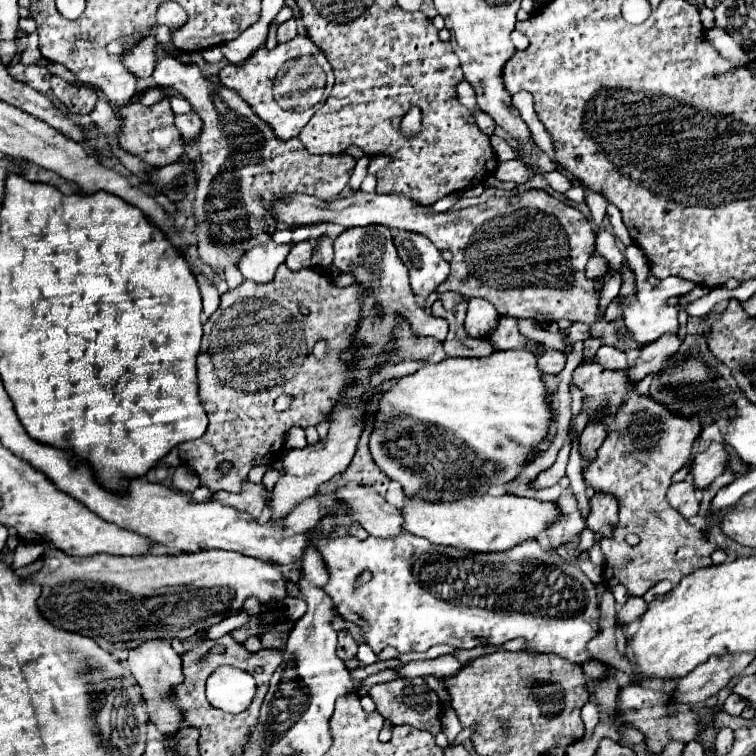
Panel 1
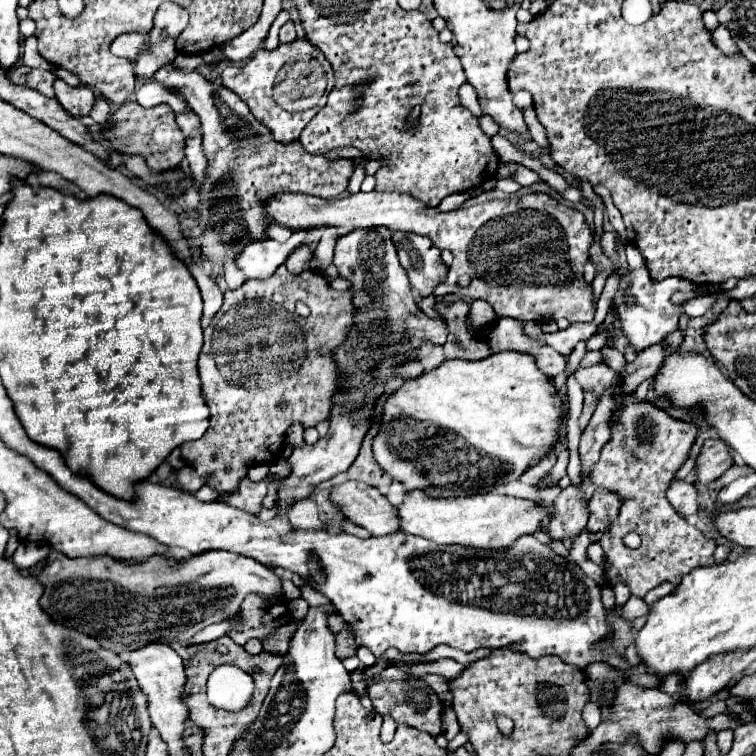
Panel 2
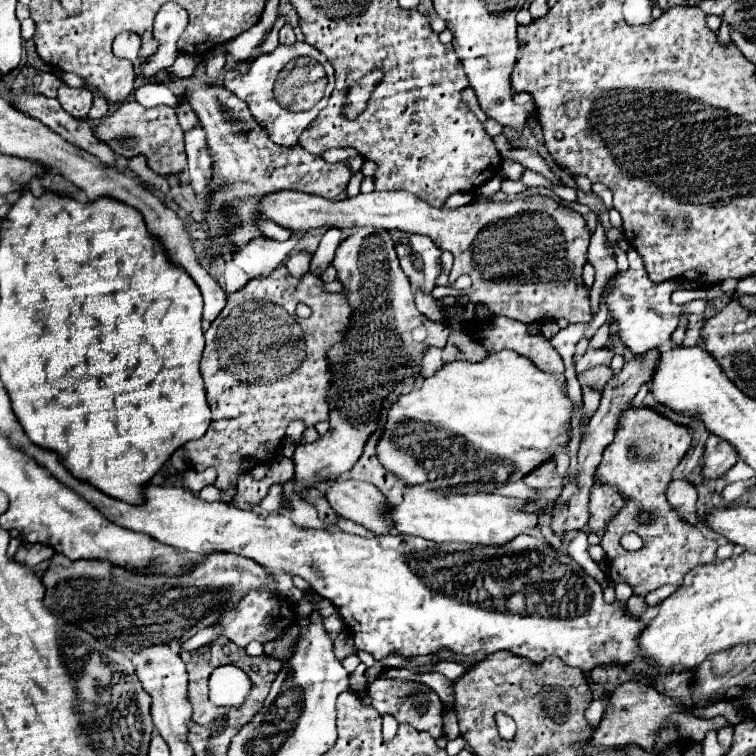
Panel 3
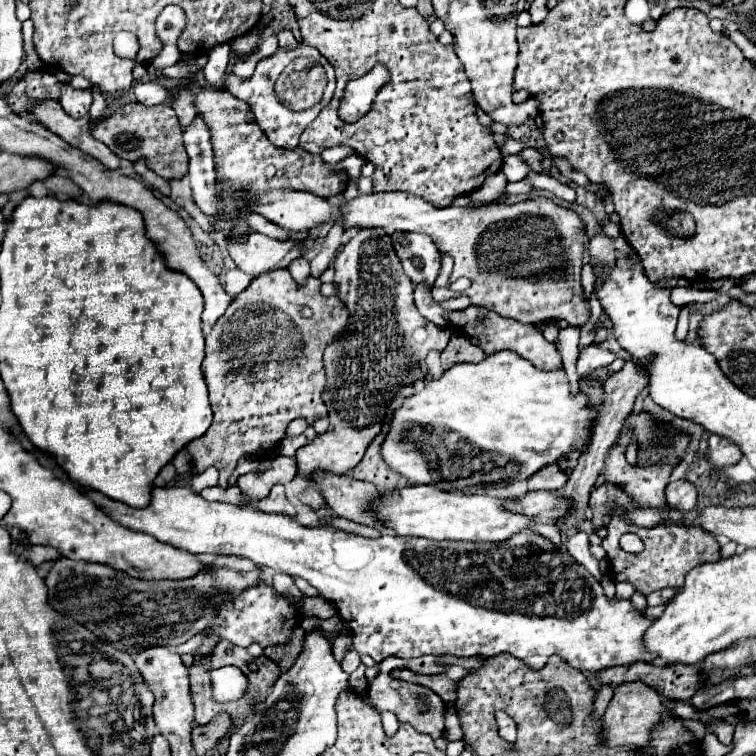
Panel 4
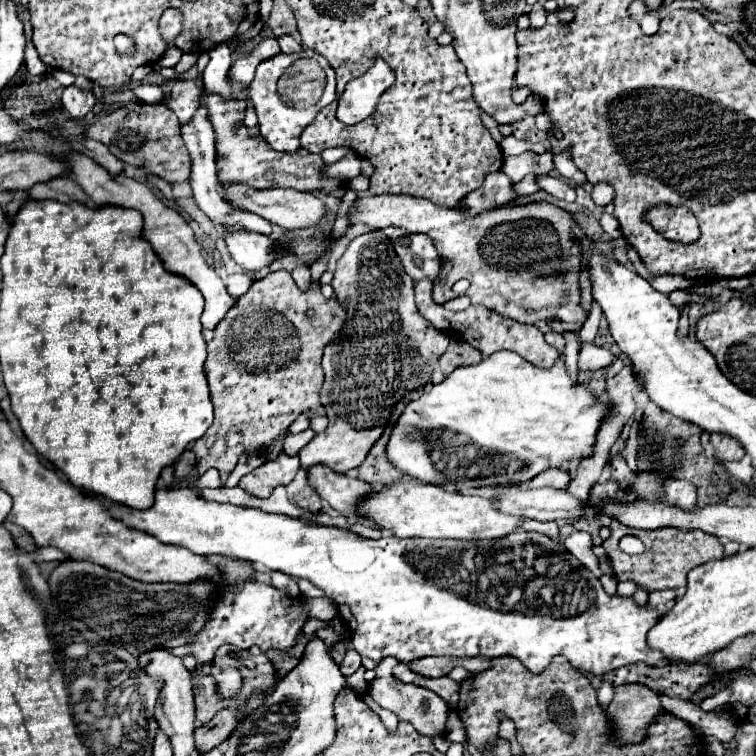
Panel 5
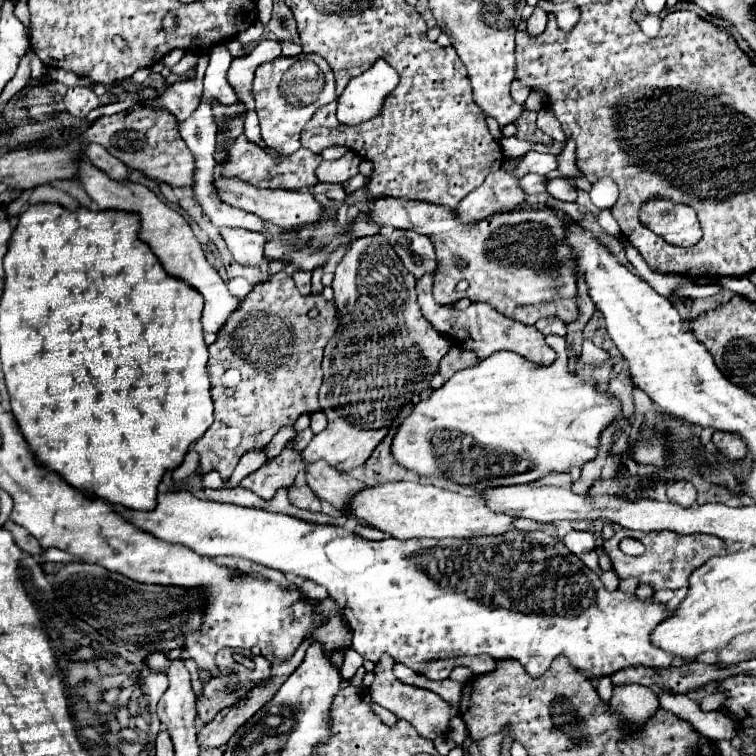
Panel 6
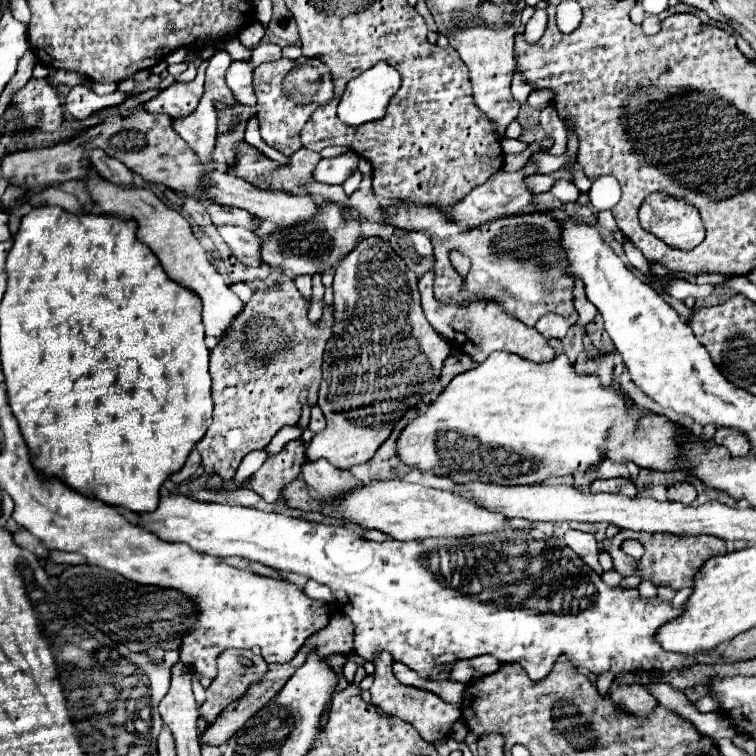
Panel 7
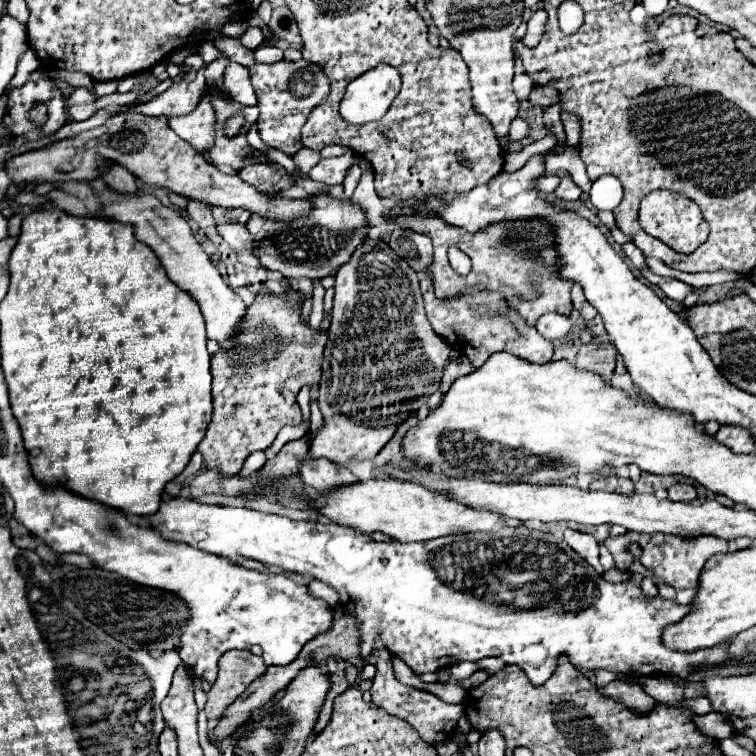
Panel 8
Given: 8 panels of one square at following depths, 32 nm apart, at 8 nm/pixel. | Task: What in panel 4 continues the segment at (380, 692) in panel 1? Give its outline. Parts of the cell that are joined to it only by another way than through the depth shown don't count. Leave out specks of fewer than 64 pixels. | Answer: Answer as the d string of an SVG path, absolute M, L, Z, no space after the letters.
M390 658L380 662L380 674L372 680L368 686L368 696L378 712L392 712L396 714L398 722L408 722L412 724L418 732L426 732L432 738L440 738L444 732L444 702L434 694L430 688L420 686L420 684L410 684L404 680L396 680L390 676L390 670L396 666L390 664Z

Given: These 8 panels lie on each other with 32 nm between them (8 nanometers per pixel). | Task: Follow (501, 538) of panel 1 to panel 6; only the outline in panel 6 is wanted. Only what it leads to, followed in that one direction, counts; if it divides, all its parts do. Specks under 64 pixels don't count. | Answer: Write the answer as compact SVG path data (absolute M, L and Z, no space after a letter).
M386 482L370 486L350 502L350 512L390 536L400 540L408 538L476 538L500 536L514 528L514 520L502 512L492 512L482 496L462 496L436 486L418 482Z

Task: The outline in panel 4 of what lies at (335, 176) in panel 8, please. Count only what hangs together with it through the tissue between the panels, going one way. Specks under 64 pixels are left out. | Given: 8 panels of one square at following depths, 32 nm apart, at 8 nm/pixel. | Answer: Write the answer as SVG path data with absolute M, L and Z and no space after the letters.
M352 154L352 156L344 158L342 162L338 162L334 168L346 170L350 178L356 178L356 176L360 176L360 168L362 168L362 164L364 164L364 158L360 158L358 154Z

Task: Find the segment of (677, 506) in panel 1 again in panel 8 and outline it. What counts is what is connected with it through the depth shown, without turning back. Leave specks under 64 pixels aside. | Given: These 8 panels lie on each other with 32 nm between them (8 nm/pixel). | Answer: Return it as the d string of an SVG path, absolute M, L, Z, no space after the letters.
M676 482L674 486L668 488L668 498L670 500L680 500L680 502L694 502L696 500L696 488L688 482Z

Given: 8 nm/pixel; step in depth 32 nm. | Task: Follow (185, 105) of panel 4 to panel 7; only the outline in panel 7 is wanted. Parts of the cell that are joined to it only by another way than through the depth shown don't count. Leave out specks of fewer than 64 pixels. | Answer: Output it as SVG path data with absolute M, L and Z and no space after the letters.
M202 60L202 64L198 66L198 74L192 82L174 82L170 88L162 90L156 98L144 102L142 108L152 110L152 112L170 114L172 118L190 116L196 110L196 106L202 98L202 84L204 84L206 64L208 64L208 60Z

